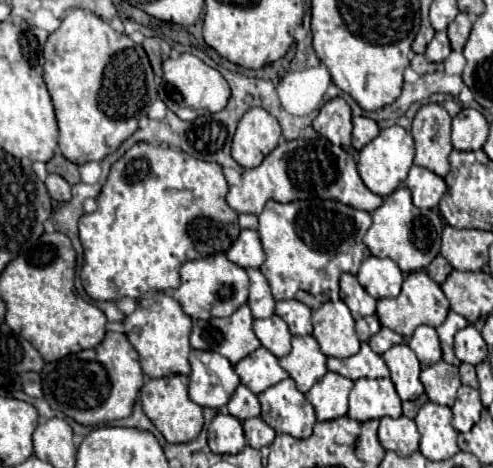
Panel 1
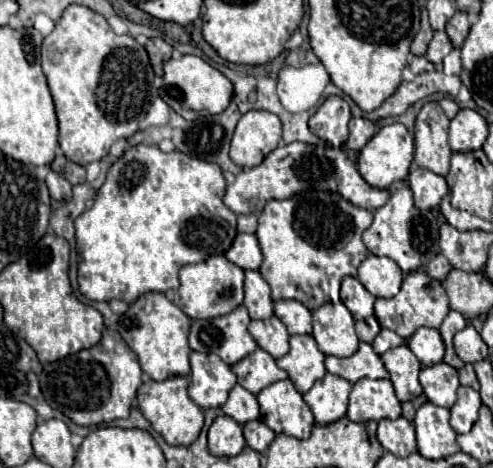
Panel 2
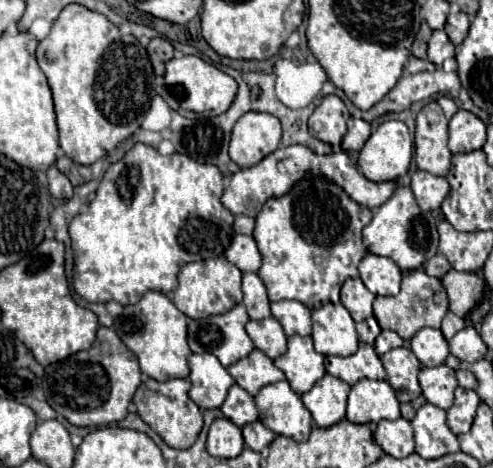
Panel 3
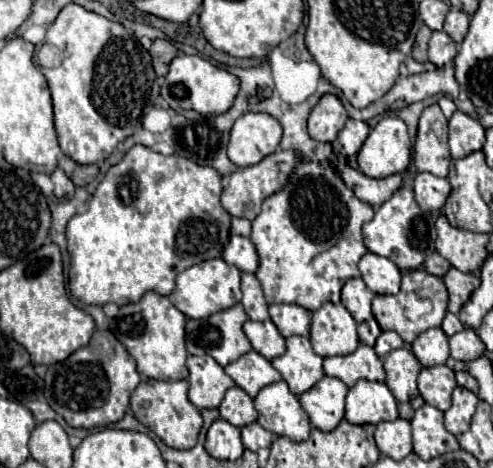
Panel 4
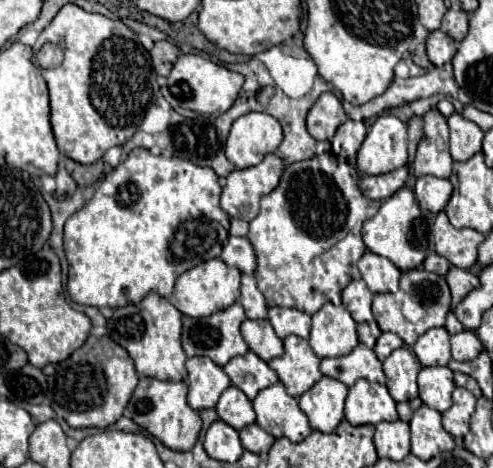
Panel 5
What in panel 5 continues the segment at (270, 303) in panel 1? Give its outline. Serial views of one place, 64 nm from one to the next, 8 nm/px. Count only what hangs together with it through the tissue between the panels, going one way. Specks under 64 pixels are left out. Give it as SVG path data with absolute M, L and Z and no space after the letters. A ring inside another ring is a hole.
M242 274L240 292L242 292L240 302L246 310L246 316L250 320L264 320L268 316L268 306L266 306L266 300L264 300L262 292L256 286L256 278L248 276L248 274Z

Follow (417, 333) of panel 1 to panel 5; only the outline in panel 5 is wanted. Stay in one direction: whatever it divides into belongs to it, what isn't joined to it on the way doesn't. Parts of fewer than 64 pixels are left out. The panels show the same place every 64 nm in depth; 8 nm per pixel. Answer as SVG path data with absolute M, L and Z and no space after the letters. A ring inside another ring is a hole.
M432 328L424 332L412 346L422 366L446 366L450 360L450 334L446 328Z

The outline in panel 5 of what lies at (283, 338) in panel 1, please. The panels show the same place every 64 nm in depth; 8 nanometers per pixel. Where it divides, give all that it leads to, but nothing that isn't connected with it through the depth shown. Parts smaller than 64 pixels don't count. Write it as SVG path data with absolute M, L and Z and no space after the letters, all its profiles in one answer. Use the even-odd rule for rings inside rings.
M244 320L242 332L250 350L264 356L264 360L270 362L272 358L284 354L284 342L276 336L268 320Z

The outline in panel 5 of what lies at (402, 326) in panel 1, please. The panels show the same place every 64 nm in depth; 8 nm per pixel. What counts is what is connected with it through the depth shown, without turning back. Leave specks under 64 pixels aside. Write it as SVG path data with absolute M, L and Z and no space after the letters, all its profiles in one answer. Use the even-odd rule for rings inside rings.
M424 268L404 272L400 280L400 290L396 294L374 294L372 302L372 312L380 330L398 334L408 346L412 346L416 338L426 330L444 326L448 310L450 310L450 290L444 276L438 276Z

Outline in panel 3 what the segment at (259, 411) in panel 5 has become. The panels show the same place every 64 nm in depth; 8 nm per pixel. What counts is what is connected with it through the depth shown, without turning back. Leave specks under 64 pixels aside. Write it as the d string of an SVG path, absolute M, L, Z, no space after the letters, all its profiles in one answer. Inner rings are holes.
M288 380L264 386L256 394L260 422L274 434L290 436L298 442L308 440L312 430L312 414L300 396L290 388Z

